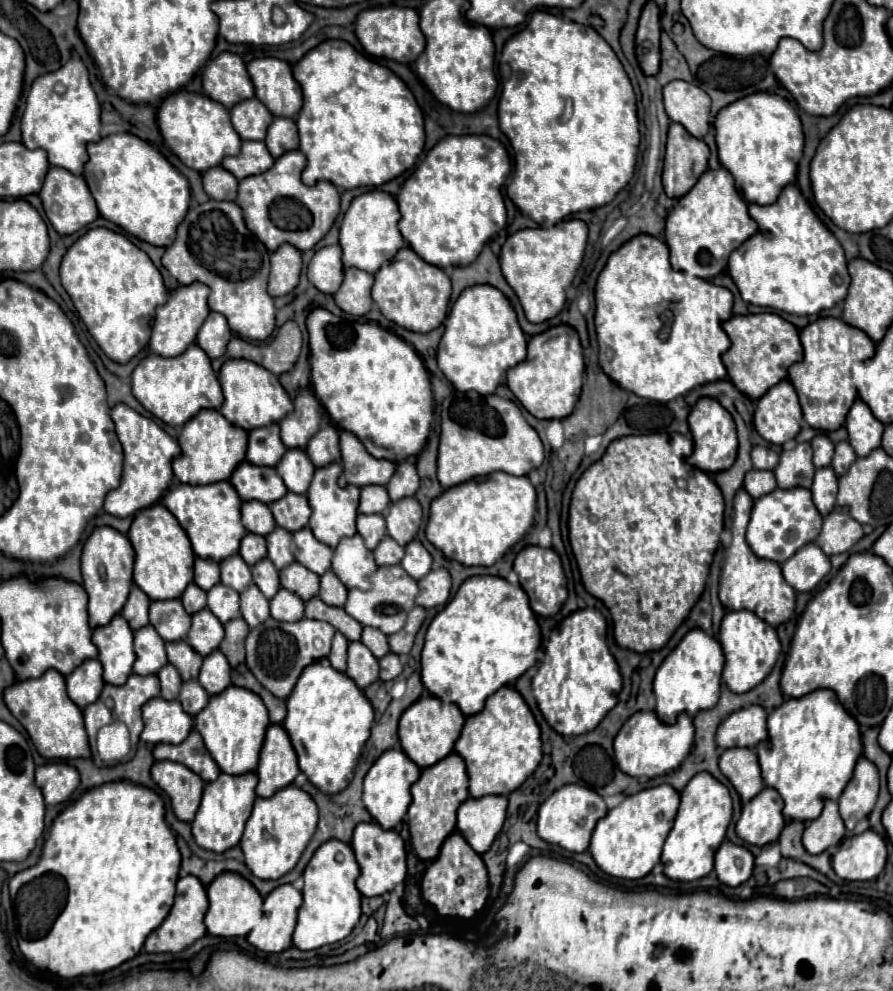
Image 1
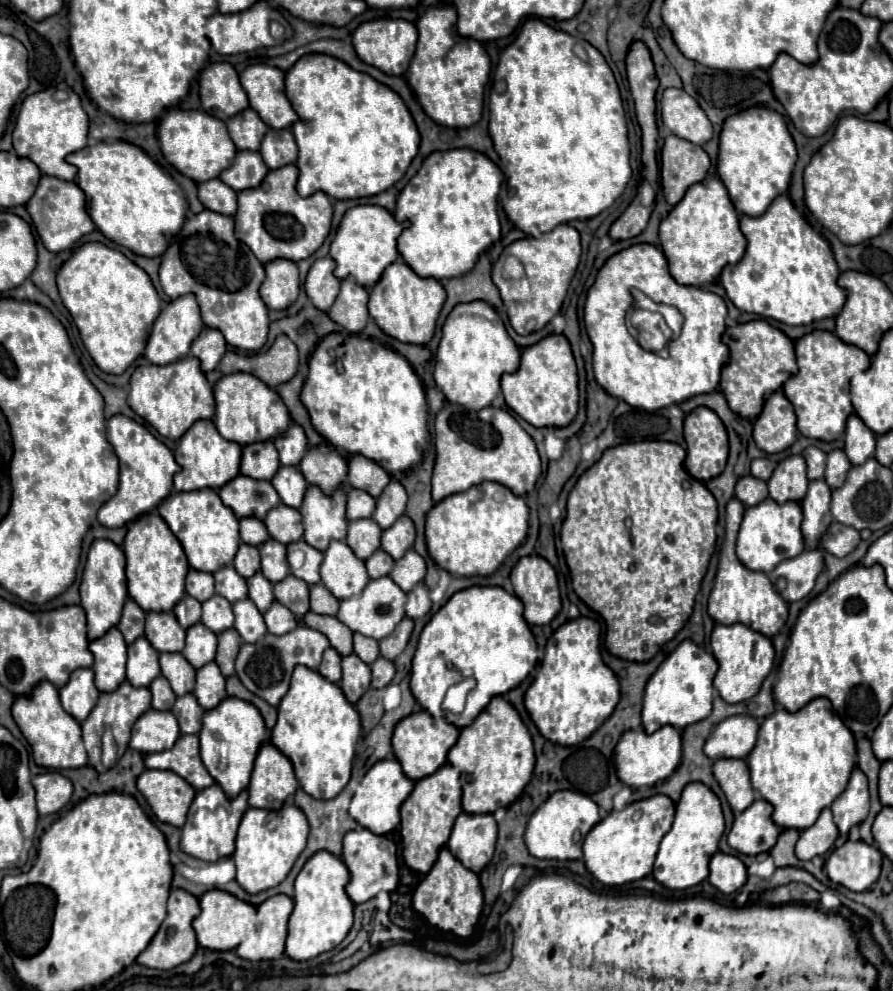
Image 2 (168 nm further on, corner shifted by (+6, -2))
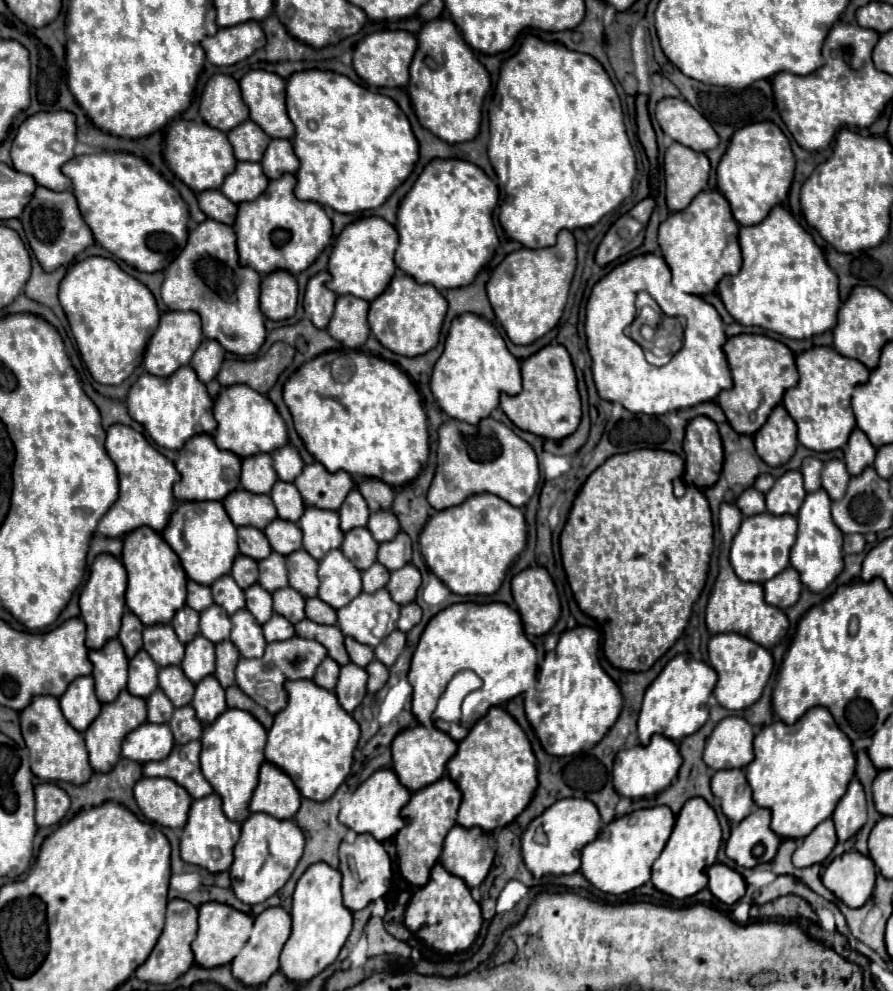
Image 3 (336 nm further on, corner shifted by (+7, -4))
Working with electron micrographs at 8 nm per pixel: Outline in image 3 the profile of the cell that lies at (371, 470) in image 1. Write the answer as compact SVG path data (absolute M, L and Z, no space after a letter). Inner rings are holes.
M366 477L358 483L358 491L364 495L364 499L368 501L370 511L378 511L378 509L390 509L392 499L394 499L394 489L374 477Z

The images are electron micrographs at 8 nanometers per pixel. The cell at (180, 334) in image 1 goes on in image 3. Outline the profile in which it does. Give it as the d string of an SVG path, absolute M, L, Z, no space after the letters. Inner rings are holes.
M166 311L162 313L160 325L150 337L146 355L144 355L144 367L148 373L158 377L172 375L180 365L188 365L192 353L196 351L196 345L202 341L202 329L200 329L200 315L196 311Z

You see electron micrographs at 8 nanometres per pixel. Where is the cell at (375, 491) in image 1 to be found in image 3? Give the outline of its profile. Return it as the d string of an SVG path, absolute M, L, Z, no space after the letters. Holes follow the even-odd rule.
M352 489L348 493L348 497L342 503L342 507L338 509L338 513L340 513L340 529L342 531L354 529L354 527L366 527L368 517L370 517L368 503L364 501L364 497L358 489Z

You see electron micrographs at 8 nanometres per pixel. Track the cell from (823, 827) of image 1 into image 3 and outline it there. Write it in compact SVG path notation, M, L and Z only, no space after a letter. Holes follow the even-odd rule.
M824 819L820 825L816 825L812 829L812 833L808 837L802 839L802 845L798 843L794 855L792 855L792 863L796 867L810 867L816 863L822 863L830 851L836 845L836 827L832 819Z

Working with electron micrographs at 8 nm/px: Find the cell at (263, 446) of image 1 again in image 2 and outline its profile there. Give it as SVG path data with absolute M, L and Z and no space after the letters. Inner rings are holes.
M261 441L243 447L241 475L249 475L251 479L271 481L279 465L281 463L277 459L277 449L273 447L273 441Z

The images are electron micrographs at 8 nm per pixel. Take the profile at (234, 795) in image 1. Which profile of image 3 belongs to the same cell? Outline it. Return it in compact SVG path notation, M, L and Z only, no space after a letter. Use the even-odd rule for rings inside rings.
M210 793L202 799L192 801L192 809L188 813L188 823L184 827L180 839L180 855L186 863L204 867L212 873L220 873L230 869L232 865L232 849L240 839L240 823L230 821L222 811L222 799L216 793Z

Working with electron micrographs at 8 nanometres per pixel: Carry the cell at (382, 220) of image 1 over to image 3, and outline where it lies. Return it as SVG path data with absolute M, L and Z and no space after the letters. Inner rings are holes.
M370 215L346 225L342 233L336 237L336 243L330 253L330 263L328 263L328 271L332 275L330 289L336 295L350 293L364 301L376 299L396 271L396 265L394 265L396 247L398 247L398 233L382 217Z

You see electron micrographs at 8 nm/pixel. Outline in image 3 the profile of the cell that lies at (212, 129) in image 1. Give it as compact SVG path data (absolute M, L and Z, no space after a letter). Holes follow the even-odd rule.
M176 119L170 123L164 141L164 159L178 179L182 179L194 193L204 189L218 189L220 181L236 167L236 157L232 145L224 131L210 127L208 123L196 123L186 119Z

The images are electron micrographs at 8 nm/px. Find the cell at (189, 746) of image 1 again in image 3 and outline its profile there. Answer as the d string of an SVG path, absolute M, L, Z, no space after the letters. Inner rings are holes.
M200 741L188 745L174 745L172 753L162 761L144 763L146 777L172 777L178 785L184 785L194 799L212 793L212 785L200 771Z

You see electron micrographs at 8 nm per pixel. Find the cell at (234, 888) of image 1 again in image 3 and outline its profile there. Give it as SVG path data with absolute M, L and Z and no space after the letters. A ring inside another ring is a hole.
M210 901L210 903L204 903L200 905L200 917L198 917L198 935L192 943L192 951L194 951L194 957L196 957L196 965L200 967L218 967L218 965L226 965L230 963L236 953L244 947L244 943L248 941L250 937L250 931L252 931L252 923L254 919L230 905L224 905L224 903L216 903L216 901Z

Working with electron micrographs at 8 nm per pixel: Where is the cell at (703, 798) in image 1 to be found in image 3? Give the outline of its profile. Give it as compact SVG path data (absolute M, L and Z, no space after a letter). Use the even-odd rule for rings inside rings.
M692 797L684 803L684 809L676 817L674 831L660 853L660 857L652 865L652 883L658 891L672 895L676 899L690 897L706 887L708 883L708 867L716 863L716 853L720 849L722 829L716 817L716 811L702 799Z

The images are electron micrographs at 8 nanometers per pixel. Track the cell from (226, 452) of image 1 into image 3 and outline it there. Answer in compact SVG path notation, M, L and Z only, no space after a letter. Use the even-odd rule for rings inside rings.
M200 433L190 437L178 451L176 469L182 479L174 485L174 497L180 501L222 501L240 483L240 457L232 451L222 451L214 443L212 435Z

